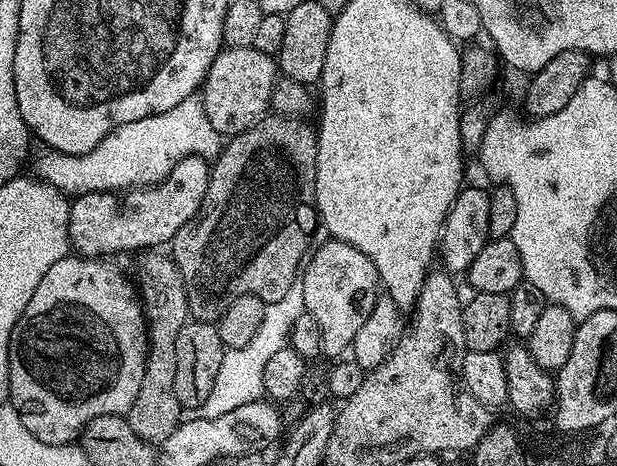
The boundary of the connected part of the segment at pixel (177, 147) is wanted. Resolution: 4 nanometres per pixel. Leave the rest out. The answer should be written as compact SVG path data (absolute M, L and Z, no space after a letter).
M192 95L181 99L177 107L169 107L169 111L117 127L105 135L93 151L85 151L82 155L44 152L37 177L68 195L130 191L156 185L164 177L170 177L172 167L186 157L214 159L219 156L220 148L221 134L209 123L202 96Z

